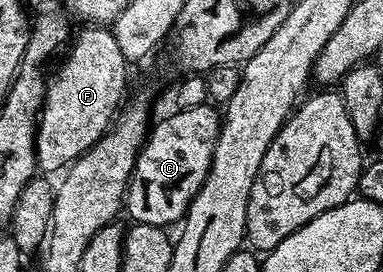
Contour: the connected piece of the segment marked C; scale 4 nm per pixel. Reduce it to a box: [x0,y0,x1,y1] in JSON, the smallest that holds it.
[124,105,222,228]

